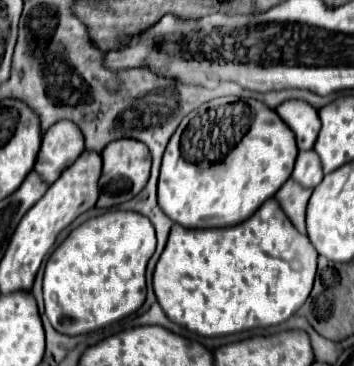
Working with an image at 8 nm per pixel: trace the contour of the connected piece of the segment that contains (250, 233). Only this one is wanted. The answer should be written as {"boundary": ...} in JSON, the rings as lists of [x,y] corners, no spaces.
{"boundary":[[[271,198],[247,222],[221,230],[189,230],[179,224],[155,266],[153,288],[167,318],[199,336],[227,336],[251,328],[269,328],[289,320],[309,298],[317,270],[317,252],[307,236],[299,236],[277,200]]]}

